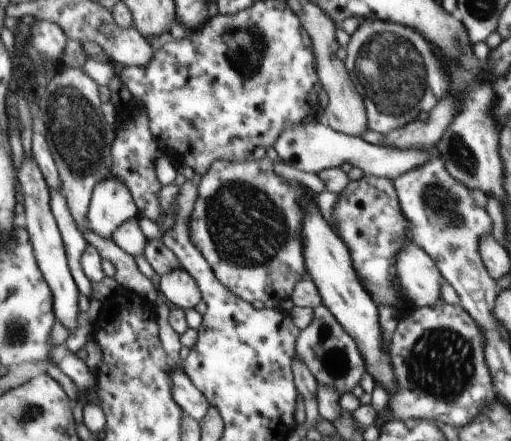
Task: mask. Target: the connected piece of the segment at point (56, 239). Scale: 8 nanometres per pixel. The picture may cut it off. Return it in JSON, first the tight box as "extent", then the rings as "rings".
{"extent":[17,153,81,333],"rings":[[[33,153],[30,157],[23,159],[23,163],[17,172],[17,179],[23,194],[26,217],[25,226],[33,243],[38,265],[41,267],[46,281],[53,289],[55,315],[58,321],[68,329],[69,333],[72,333],[79,325],[81,311],[78,303],[80,303],[81,291],[77,281],[74,279],[73,271],[70,269],[65,240],[62,237],[61,228],[51,206],[51,198],[53,197],[51,187]]]}

